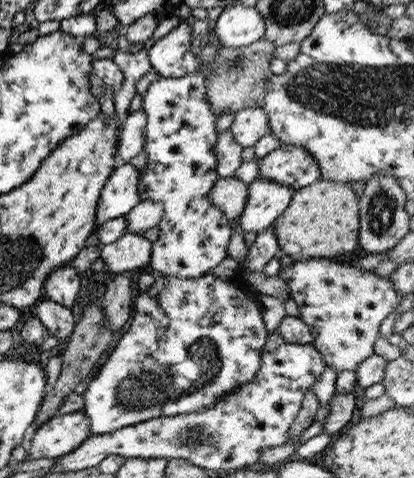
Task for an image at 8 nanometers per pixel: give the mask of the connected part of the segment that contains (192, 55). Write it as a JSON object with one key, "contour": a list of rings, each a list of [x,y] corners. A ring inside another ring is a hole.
{"contour":[[[180,21],[168,34],[155,40],[147,50],[147,59],[159,76],[181,78],[192,75],[200,63],[195,51],[191,27]]]}

